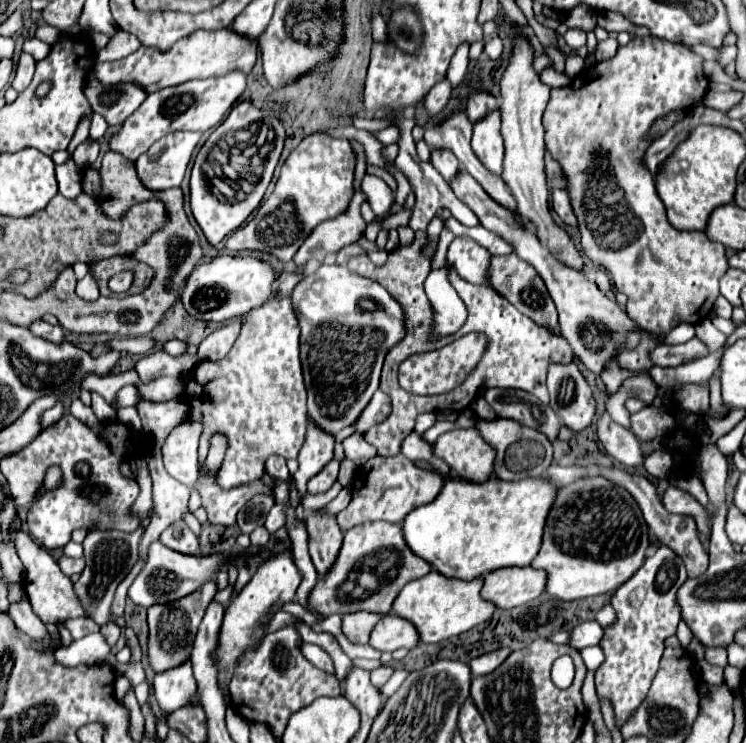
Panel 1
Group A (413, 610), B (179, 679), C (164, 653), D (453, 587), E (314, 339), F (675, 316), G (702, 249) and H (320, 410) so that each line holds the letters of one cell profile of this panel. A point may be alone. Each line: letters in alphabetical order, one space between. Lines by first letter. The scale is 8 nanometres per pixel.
A D
B
C
E H
F G

